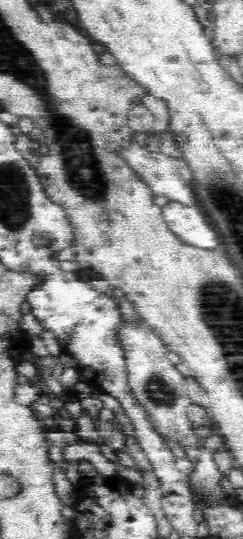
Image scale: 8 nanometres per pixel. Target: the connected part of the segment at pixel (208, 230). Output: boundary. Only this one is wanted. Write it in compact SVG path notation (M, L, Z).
M171 201L162 206L162 212L171 231L187 244L213 249L221 243L219 233L211 227L207 215L199 207Z

